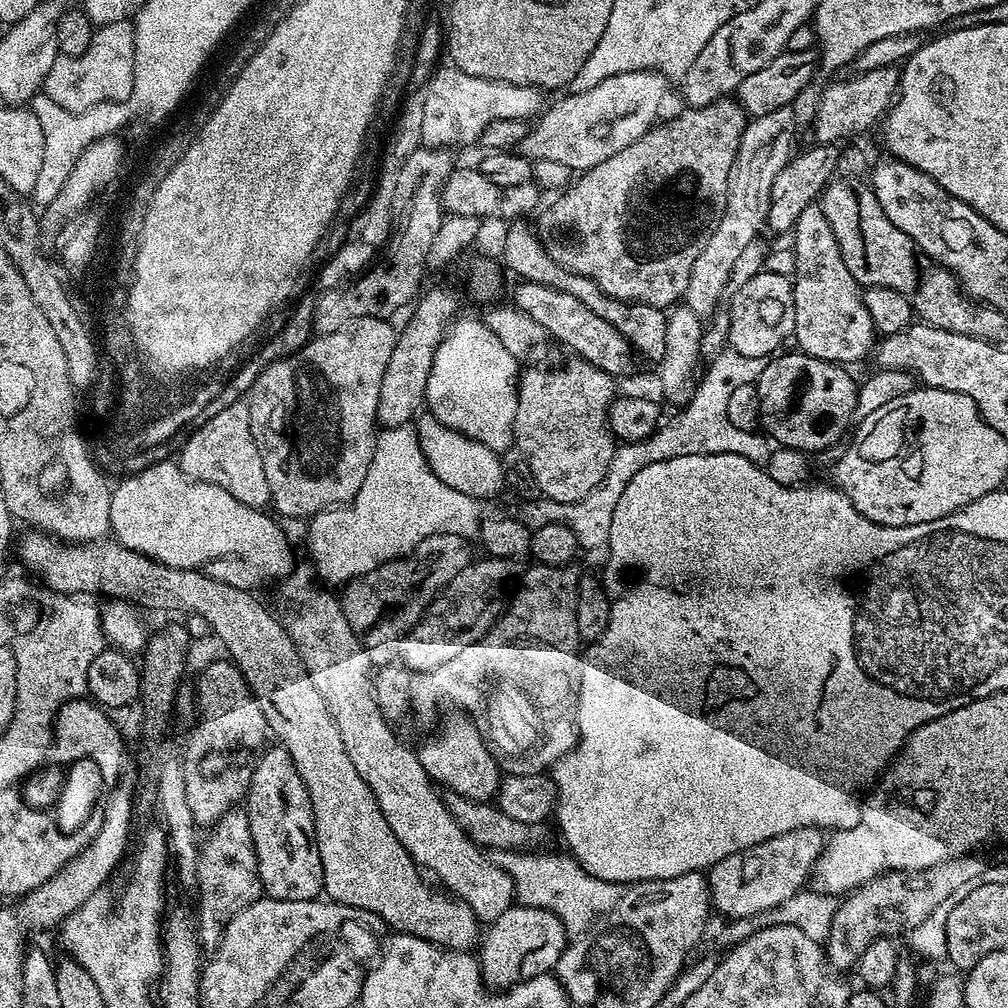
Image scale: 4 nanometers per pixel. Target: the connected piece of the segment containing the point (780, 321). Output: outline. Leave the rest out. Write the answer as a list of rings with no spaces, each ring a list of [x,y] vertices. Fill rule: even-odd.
[[[770,270],[760,271],[754,278],[747,282],[742,290],[733,297],[729,311],[729,334],[727,343],[731,351],[738,354],[746,354],[746,358],[771,357],[777,351],[776,347],[784,339],[791,337],[795,330],[795,295],[792,293],[793,281],[783,276],[780,272],[770,272]]]

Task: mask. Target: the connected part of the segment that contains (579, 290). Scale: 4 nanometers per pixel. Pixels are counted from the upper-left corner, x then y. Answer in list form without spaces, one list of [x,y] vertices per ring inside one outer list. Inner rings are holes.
[[[512,222],[512,225],[509,226],[508,233],[504,236],[504,260],[508,263],[509,270],[516,275],[516,278],[530,283],[541,283],[542,286],[554,287],[560,291],[564,291],[566,294],[572,294],[579,301],[584,302],[594,314],[607,318],[615,317],[620,322],[628,319],[632,319],[634,322],[641,322],[648,309],[647,304],[633,304],[622,300],[615,300],[612,296],[607,296],[590,278],[579,276],[555,264],[544,253],[540,237],[536,235],[529,225],[527,228],[524,222]],[[615,312],[617,317],[614,315]]]

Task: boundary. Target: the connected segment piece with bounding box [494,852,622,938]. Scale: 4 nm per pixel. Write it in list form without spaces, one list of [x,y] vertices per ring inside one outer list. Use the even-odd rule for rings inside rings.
[[[498,852],[495,853],[494,859],[496,865],[500,867],[502,870],[506,870],[508,872],[509,878],[512,880],[512,884],[516,888],[515,899],[519,901],[523,907],[526,908],[541,908],[542,910],[546,910],[550,914],[554,914],[557,918],[562,922],[562,926],[564,927],[565,932],[568,933],[569,937],[579,938],[584,935],[585,932],[588,931],[589,928],[592,927],[593,924],[596,923],[597,919],[604,915],[604,913],[609,912],[618,901],[620,901],[620,897],[622,895],[621,885],[615,884],[614,882],[606,882],[602,878],[594,878],[590,873],[586,871],[580,864],[577,864],[575,860],[573,860],[569,855],[563,854],[564,856],[528,856],[532,854],[523,854],[521,852]]]

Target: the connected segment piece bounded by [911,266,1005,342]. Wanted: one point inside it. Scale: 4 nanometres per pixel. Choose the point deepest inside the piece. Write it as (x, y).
(939, 301)

